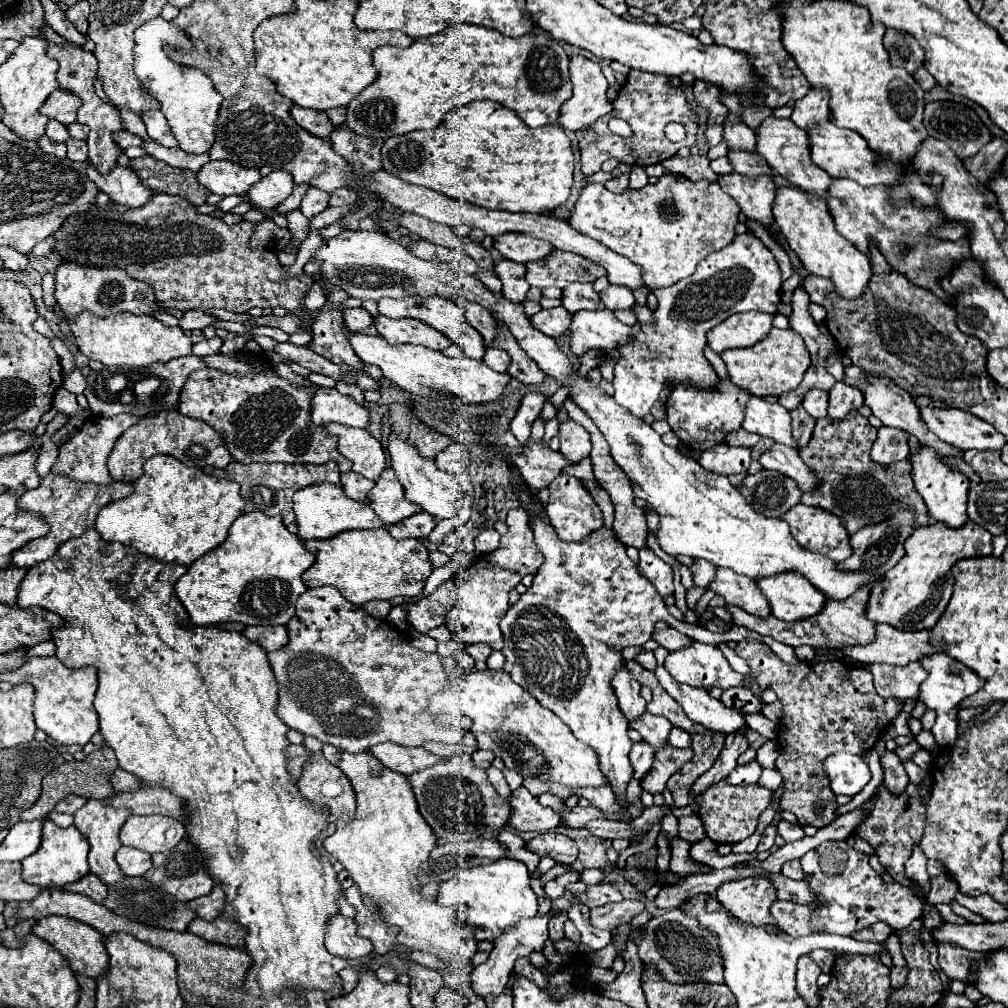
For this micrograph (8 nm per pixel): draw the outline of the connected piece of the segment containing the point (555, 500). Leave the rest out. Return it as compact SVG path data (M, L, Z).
M559 475L549 483L549 491L551 491L551 497L545 505L545 513L551 525L555 527L559 539L567 543L577 543L603 527L603 513L579 479L569 477L569 475Z

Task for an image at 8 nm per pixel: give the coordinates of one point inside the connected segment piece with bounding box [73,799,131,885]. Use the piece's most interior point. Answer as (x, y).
(99, 822)

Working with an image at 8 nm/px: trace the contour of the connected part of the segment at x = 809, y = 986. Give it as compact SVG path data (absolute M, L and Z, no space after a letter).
M807 955L799 957L797 963L797 991L803 997L803 1001L809 1007L819 1007L819 995L817 995L817 977L821 975L821 967Z

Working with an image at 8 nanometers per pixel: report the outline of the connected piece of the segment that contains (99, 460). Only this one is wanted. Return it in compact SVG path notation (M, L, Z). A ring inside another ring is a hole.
M115 415L115 417L89 417L83 425L83 429L79 429L61 449L59 449L59 459L53 465L55 473L67 475L75 481L83 481L83 483L97 483L97 485L107 485L111 483L111 475L107 471L107 457L115 445L115 441L121 437L121 433L125 429L129 429L133 423L137 423L141 417L135 415Z

